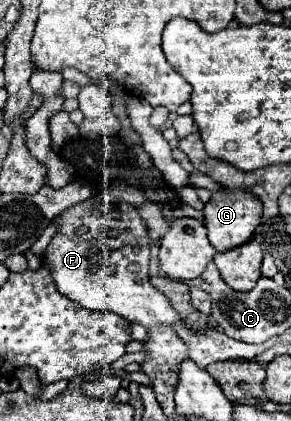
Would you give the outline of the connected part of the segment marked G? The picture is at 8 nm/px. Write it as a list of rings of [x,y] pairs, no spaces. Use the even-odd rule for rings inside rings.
[[[221,190],[211,196],[211,200],[205,204],[205,228],[209,234],[209,242],[215,246],[217,252],[227,252],[231,248],[237,248],[253,238],[255,228],[261,224],[261,202],[243,190]]]

